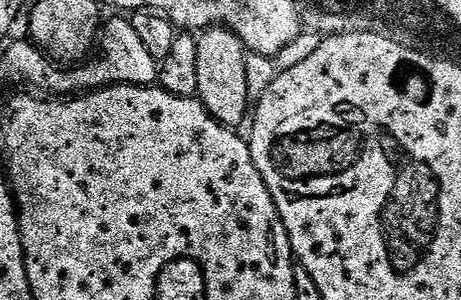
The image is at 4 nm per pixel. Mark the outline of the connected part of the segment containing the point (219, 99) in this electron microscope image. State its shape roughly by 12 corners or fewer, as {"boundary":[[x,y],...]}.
{"boundary":[[204,30],[197,97],[217,121],[251,117],[245,42]]}

